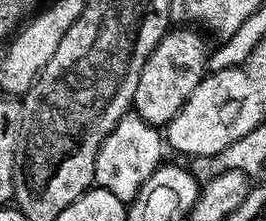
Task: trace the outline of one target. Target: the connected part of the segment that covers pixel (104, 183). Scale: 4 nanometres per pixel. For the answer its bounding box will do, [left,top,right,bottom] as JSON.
[94,115,164,202]

